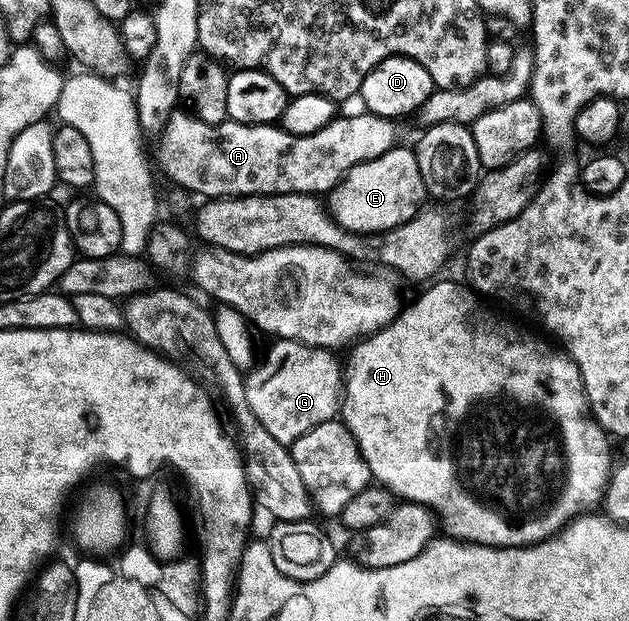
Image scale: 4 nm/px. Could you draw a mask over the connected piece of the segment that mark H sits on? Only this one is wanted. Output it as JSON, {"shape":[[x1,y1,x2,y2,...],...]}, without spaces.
{"shape":[[438,278,429,285,430,288,423,294,419,300,414,301,407,309,406,307,399,313,397,319,390,321,388,326,384,326,378,332,373,332,371,336,359,339,357,343,349,349,350,365,345,365,344,368,344,391,342,394,342,402,340,405,340,419,346,428,352,434,352,438,356,438,360,454,364,458,364,462,368,462,370,467,371,477,381,487,387,488,389,492,394,493,395,497,401,498,406,502,417,502,425,504,427,508,435,510,439,515,443,514,448,528,449,535,453,539,463,541,468,544,488,544,494,548,525,548,527,544,538,544,541,540,546,540,549,536,554,536,563,526,569,524,576,516,583,515,593,504,601,505,606,495,606,486,610,483,612,475,612,466,609,465,610,458,608,452,610,450,611,441,608,439,608,433,603,430,590,415,590,403,586,400,586,391,584,390,584,382,580,378,580,370,576,366,576,362,571,356,567,356,565,351,553,348,549,344,549,339,541,340,538,336,529,336,526,332,521,332,514,324,509,324,506,320,501,320,494,312,489,312,486,308,481,308,478,305,480,301,479,293,465,283,457,284,454,280,442,280]]}

